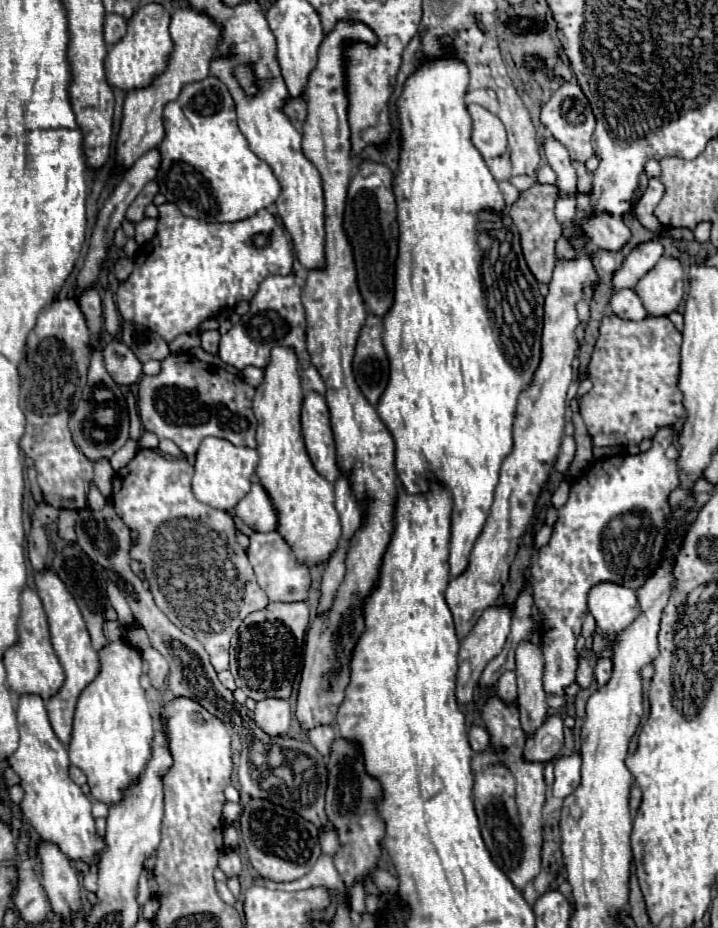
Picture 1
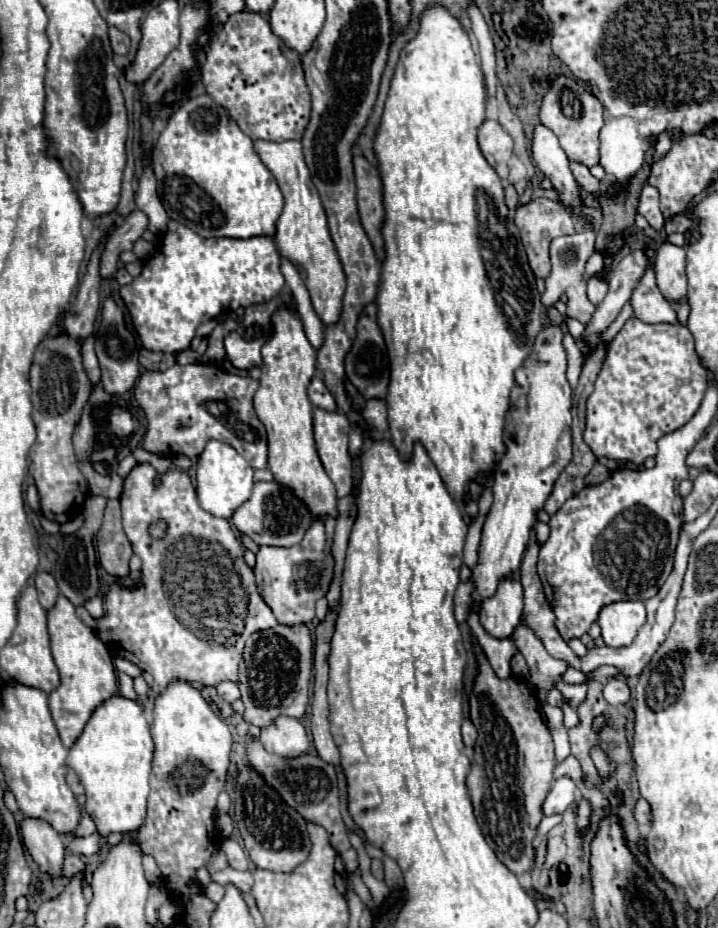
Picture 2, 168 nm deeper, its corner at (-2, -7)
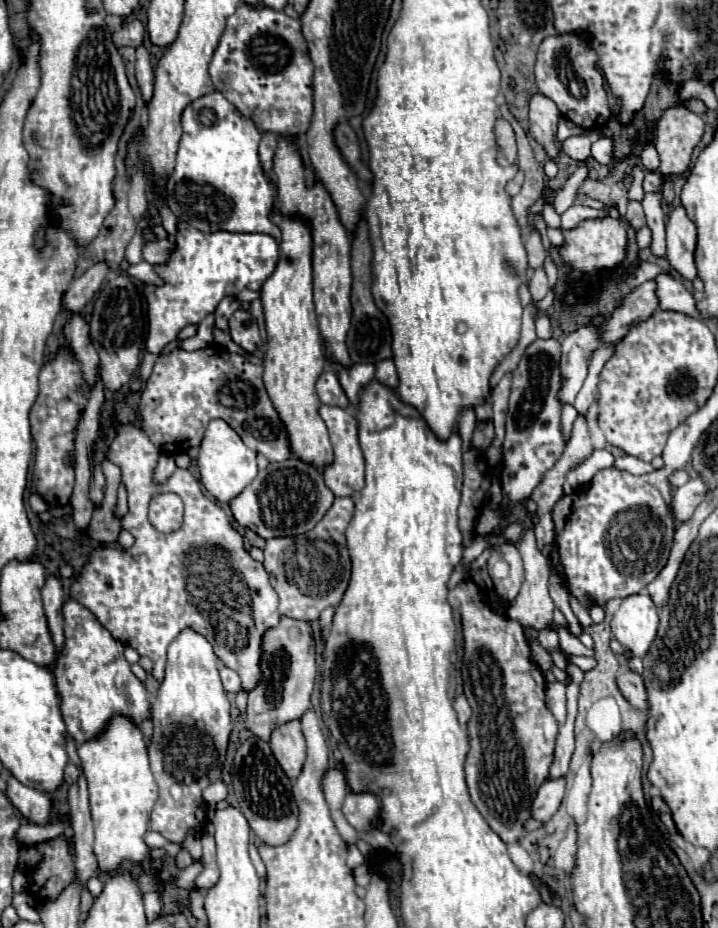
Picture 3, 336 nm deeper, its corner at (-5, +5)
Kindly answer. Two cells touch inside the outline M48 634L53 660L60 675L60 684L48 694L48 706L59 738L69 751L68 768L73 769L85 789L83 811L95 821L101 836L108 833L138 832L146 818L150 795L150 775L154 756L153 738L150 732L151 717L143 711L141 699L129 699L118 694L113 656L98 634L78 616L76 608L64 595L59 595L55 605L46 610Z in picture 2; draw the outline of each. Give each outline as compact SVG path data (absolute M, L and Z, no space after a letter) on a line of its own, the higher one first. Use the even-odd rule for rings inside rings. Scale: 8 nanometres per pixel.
M59 595L55 605L46 610L48 634L53 660L60 675L60 684L48 694L48 706L59 738L67 750L83 732L91 712L102 701L118 694L113 656L98 634L78 616L76 608L64 595Z
M116 694L91 712L74 745L68 749L67 766L73 769L85 789L83 811L95 821L101 836L108 833L138 832L146 818L150 795L150 775L154 756L150 732L151 717L139 705L141 699Z

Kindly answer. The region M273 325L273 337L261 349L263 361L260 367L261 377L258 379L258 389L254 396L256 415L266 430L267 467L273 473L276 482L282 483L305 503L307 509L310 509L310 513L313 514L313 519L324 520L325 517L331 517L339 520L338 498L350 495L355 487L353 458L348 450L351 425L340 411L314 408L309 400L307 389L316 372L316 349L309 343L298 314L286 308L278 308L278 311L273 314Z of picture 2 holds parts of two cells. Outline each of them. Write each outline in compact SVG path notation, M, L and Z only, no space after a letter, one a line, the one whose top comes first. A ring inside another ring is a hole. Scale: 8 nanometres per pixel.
M278 308L273 314L273 325L273 337L261 349L261 377L254 396L256 415L266 430L267 467L276 482L282 483L305 503L313 519L331 517L339 520L335 486L323 468L315 446L314 406L307 394L308 385L316 372L316 349L309 343L303 322L296 312Z
M314 408L314 441L323 468L335 486L338 498L352 493L355 487L348 450L349 420L340 411Z

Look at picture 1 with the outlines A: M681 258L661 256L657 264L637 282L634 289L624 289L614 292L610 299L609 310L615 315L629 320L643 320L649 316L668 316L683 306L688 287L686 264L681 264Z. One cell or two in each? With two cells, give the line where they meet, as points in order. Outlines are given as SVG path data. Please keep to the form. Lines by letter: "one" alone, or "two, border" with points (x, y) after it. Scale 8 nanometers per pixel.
A: two, border (634, 289), (642, 302), (650, 315)

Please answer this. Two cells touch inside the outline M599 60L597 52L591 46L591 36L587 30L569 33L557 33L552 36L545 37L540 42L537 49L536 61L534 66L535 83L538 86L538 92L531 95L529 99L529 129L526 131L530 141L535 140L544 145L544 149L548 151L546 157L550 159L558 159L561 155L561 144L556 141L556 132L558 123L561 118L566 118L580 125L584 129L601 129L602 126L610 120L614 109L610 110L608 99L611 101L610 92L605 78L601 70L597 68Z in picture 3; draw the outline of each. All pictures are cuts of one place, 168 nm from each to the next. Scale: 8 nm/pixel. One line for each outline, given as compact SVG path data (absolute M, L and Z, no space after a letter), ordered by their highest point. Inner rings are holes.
M587 30L545 37L537 49L534 76L538 92L554 101L563 118L584 129L601 129L615 113L608 105L610 92L603 73L597 68L598 60Z
M537 92L529 99L529 129L526 131L530 141L535 140L544 145L548 151L546 157L558 159L561 155L561 144L556 141L558 123L562 116L554 101Z

